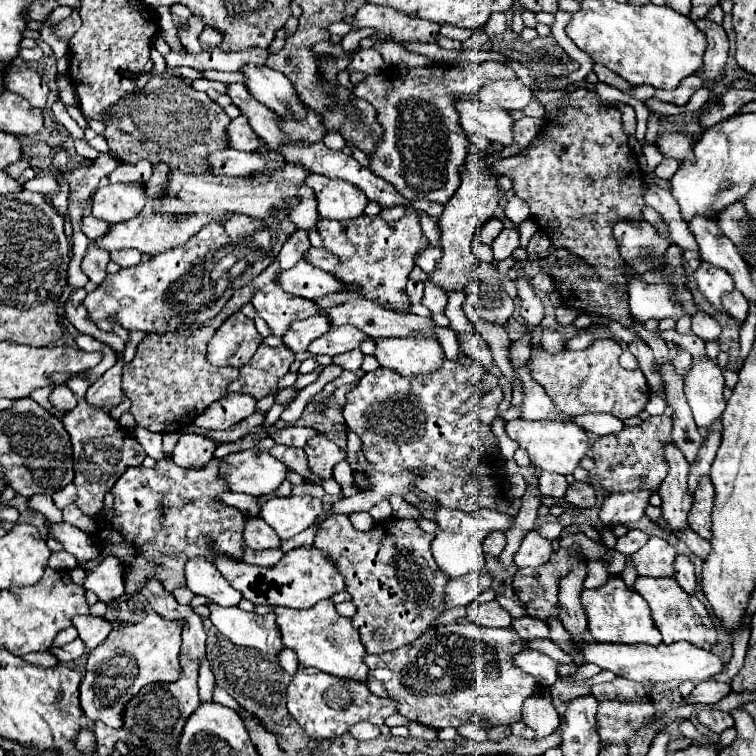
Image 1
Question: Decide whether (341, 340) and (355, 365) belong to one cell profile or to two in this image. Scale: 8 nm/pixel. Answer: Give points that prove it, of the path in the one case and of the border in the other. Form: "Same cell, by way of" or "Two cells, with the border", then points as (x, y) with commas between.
Two cells, with the border (333, 358), (342, 355), (343, 353), (351, 352), (355, 349), (360, 348)

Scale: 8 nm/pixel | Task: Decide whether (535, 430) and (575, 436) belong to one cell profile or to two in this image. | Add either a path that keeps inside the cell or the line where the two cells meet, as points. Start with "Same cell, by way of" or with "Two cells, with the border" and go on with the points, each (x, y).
Same cell, by way of (555, 433)

